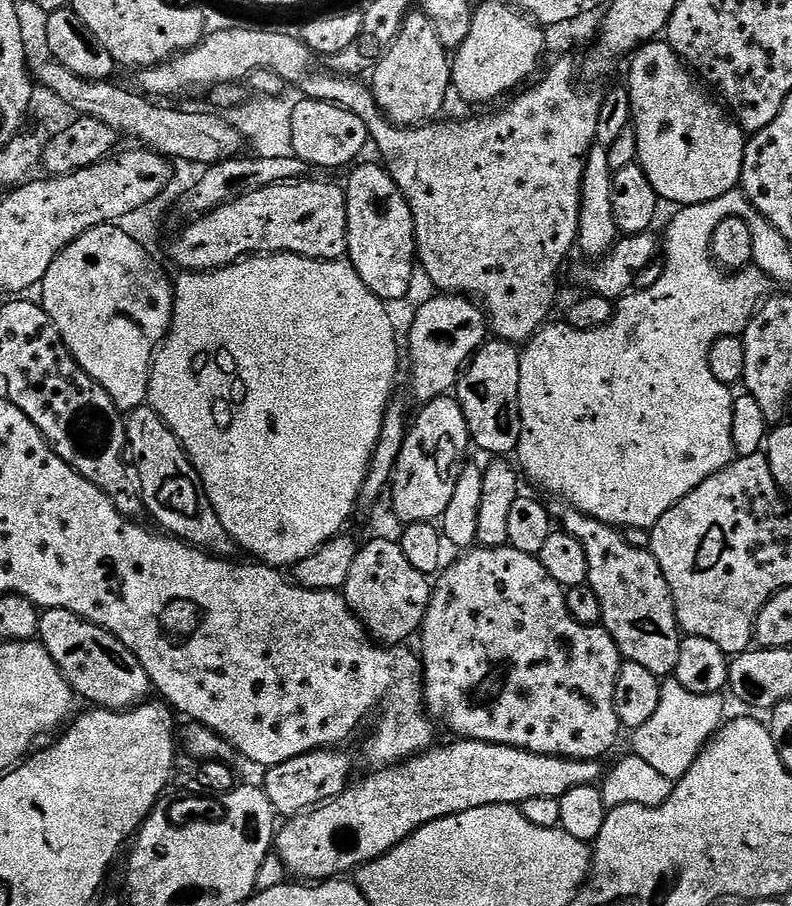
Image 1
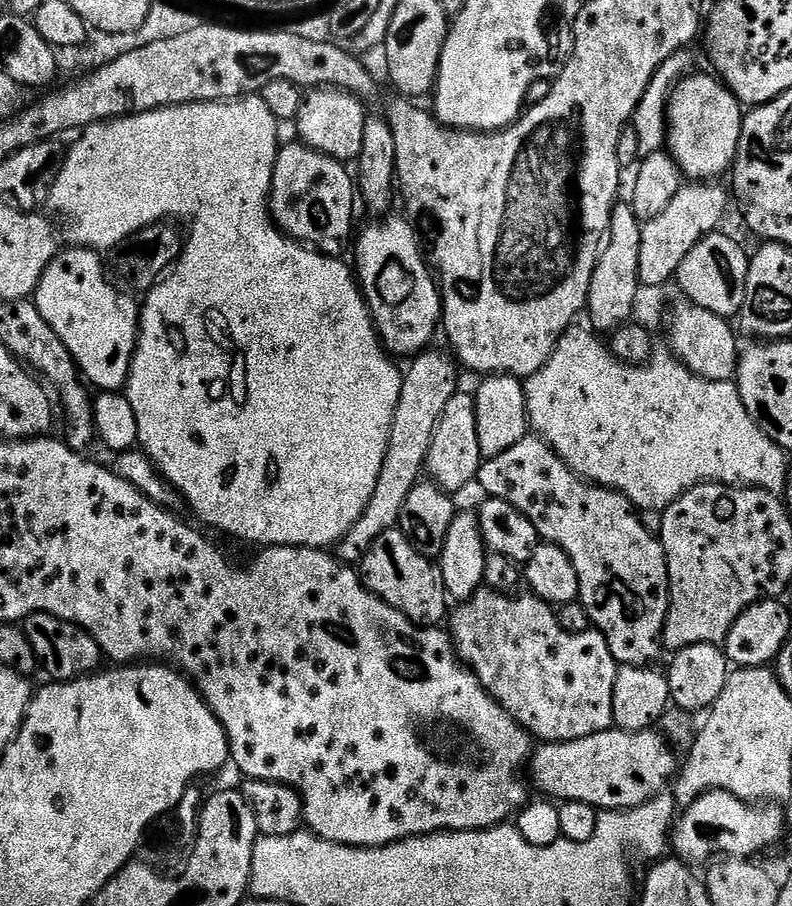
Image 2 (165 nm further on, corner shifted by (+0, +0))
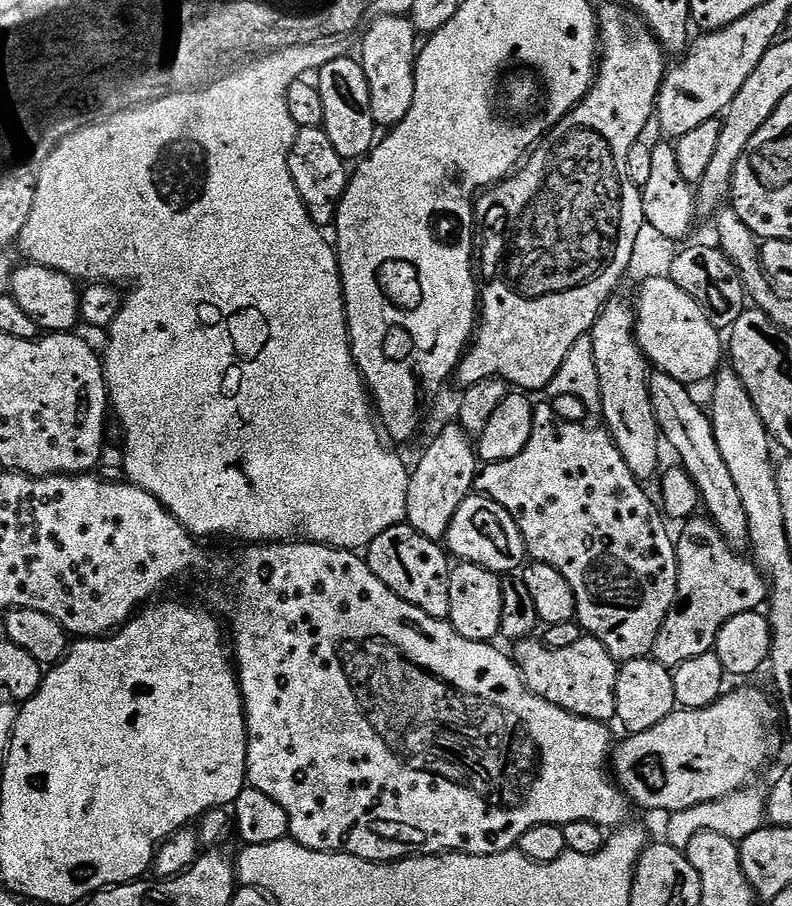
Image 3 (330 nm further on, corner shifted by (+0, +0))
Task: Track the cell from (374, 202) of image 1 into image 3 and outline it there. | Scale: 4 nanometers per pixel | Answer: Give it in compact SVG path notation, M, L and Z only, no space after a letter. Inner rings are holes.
M376 16L373 21L368 29L363 29L364 41L358 59L370 88L370 114L376 127L391 130L410 114L410 106L414 106L418 33L408 16Z

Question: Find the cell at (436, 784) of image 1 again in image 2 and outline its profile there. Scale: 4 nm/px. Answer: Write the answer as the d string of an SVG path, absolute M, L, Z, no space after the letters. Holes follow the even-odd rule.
M615 726L607 732L590 734L586 738L540 742L533 747L532 755L526 765L527 775L537 793L551 798L556 802L573 800L586 802L597 810L627 810L647 804L655 800L661 792L673 783L678 772L678 761L673 745L659 731L624 732Z

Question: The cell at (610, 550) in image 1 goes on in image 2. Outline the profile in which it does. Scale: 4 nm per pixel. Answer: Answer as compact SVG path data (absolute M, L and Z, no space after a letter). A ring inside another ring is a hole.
M535 434L524 436L522 442L518 442L518 446L510 446L506 454L485 459L480 466L478 484L488 491L491 499L510 502L514 510L530 518L543 543L566 550L570 562L574 562L574 570L578 570L578 603L584 607L586 614L590 614L592 628L606 638L617 665L651 665L652 659L662 652L664 623L668 617L668 563L664 547L654 533L642 526L640 512L632 507L632 503L612 488L583 480L566 466L566 462L545 440Z

